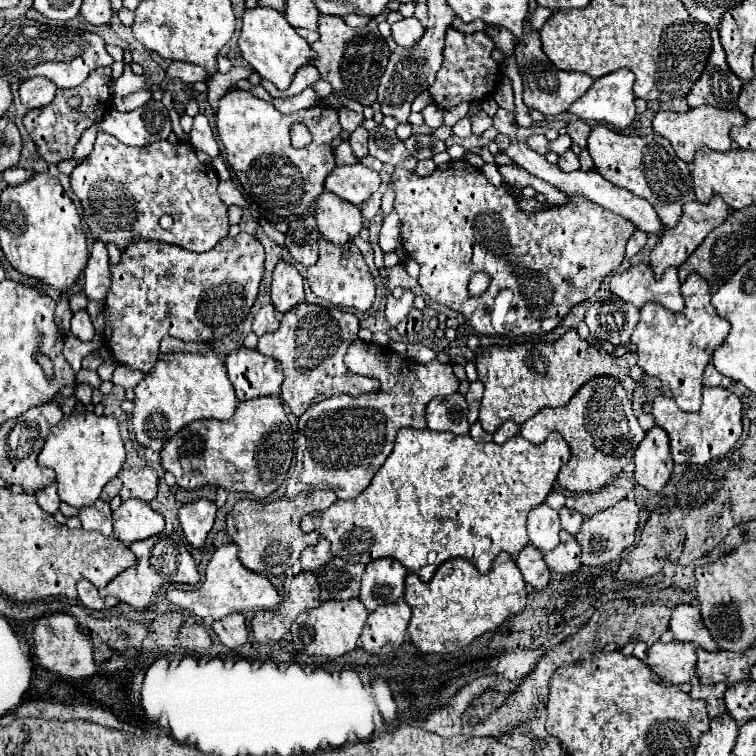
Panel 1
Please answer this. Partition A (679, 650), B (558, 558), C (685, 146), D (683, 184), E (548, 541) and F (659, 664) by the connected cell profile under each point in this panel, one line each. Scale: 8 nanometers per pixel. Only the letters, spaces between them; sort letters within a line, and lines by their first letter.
A F
B
C
D
E

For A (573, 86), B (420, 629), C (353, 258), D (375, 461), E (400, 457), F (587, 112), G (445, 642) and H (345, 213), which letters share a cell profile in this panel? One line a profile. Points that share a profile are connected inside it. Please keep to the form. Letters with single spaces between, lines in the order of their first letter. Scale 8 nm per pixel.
A
B G
C
D
E
F
H

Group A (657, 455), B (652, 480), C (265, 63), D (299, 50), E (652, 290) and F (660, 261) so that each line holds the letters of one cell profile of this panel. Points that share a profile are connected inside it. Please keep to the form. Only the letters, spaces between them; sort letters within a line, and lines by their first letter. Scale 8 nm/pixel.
A B
C D
E
F

